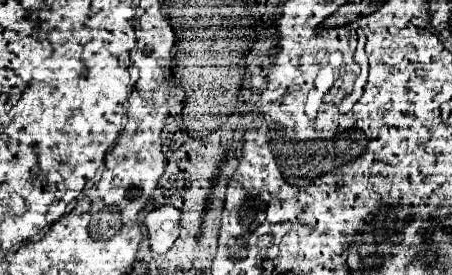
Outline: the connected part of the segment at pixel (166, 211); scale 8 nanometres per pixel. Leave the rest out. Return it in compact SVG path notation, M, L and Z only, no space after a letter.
M163 205L153 209L145 217L145 225L149 229L149 239L151 239L151 251L155 253L167 253L175 239L179 237L179 219L181 211L173 205Z

